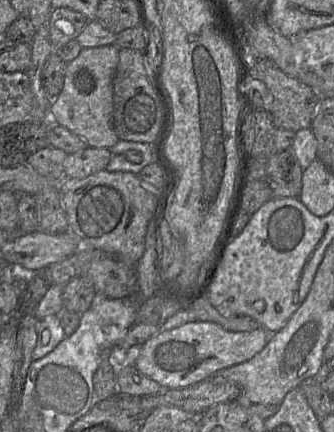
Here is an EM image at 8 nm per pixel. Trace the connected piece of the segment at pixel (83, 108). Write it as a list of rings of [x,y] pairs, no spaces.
[[[115,44],[82,48],[76,58],[67,63],[60,93],[51,101],[48,109],[48,121],[65,127],[81,137],[88,147],[110,149],[118,141],[113,128],[113,78],[119,60],[119,48]]]

